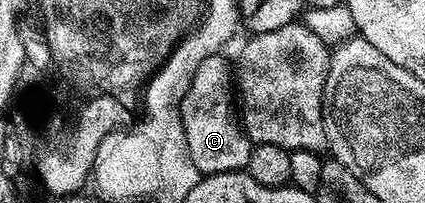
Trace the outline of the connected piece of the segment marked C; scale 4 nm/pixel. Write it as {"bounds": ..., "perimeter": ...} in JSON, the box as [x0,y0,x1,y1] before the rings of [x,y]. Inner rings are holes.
{"bounds":[181,54,254,176],"perimeter":[[[212,54],[195,68],[194,78],[190,87],[187,88],[185,99],[181,102],[182,131],[186,134],[186,144],[189,149],[191,160],[195,164],[198,175],[208,176],[211,174],[231,174],[241,172],[249,165],[249,157],[254,148],[254,143],[250,142],[249,135],[245,132],[245,127],[239,121],[239,114],[233,111],[235,106],[235,70],[230,59]]]}

